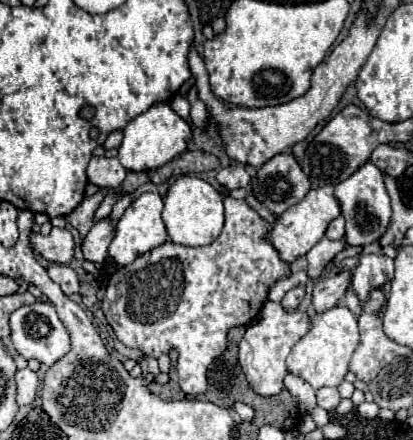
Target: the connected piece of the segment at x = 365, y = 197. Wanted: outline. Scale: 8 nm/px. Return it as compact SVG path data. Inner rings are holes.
M371 161L363 163L351 177L341 181L335 187L335 197L341 203L341 211L347 221L345 237L347 237L349 245L365 247L365 245L373 243L375 239L379 239L381 233L385 233L385 229L389 225L389 217L391 217L391 205L389 205L389 195L383 185L383 175Z

